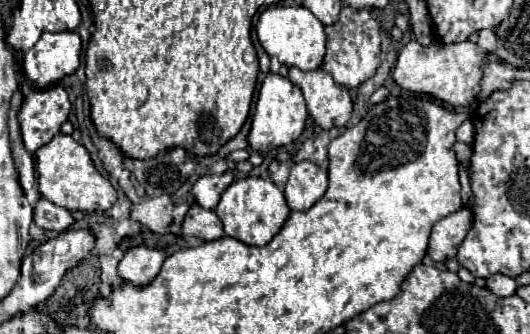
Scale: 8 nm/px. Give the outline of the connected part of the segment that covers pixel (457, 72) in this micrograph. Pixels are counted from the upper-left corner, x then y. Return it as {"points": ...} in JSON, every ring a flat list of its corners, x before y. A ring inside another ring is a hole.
{"points":[[411,30,410,35,410,42,402,48,394,68,394,80,398,86,418,94,432,94,450,106,468,106,472,100,476,100,482,80,482,64,488,60,488,52,484,48,470,40,458,44,436,42,422,46,416,42]]}

